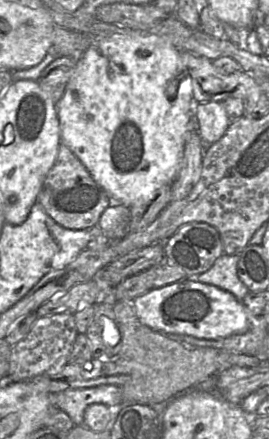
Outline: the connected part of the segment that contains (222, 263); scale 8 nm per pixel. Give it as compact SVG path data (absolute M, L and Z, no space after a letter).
M223 254L207 272L198 275L198 277L189 277L189 279L214 285L231 293L238 301L242 302L249 290L238 277L238 261L239 255Z

